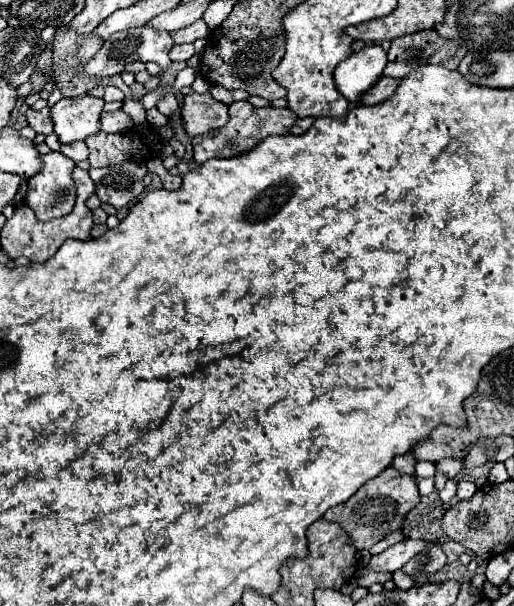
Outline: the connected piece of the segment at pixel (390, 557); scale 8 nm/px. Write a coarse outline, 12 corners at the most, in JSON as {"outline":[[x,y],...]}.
{"outline":[[405,539],[373,555],[375,571],[397,571],[427,549],[423,539]]}

